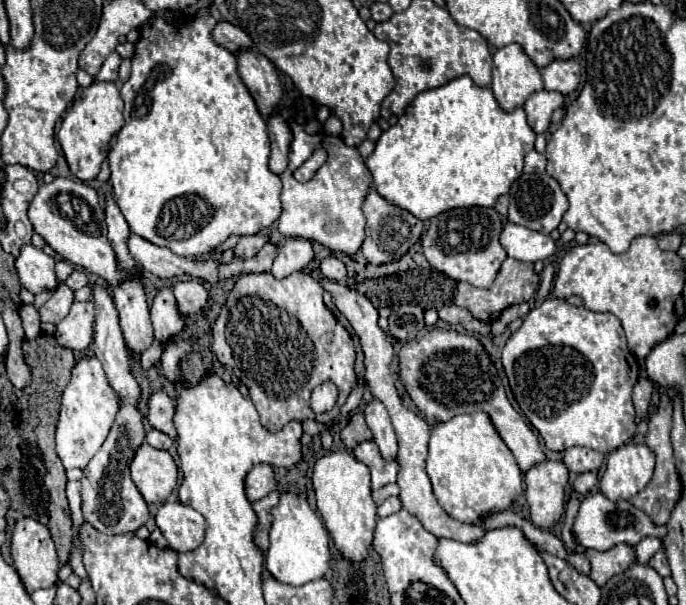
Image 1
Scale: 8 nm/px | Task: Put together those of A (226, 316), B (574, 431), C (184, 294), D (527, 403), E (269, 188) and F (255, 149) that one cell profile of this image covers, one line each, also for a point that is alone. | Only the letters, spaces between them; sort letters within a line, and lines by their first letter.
A
B D
C
E F

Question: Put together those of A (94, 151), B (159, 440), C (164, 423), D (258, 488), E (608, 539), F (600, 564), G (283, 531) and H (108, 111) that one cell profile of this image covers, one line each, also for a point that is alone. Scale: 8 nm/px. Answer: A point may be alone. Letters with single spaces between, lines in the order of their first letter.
A H
B
C
D
E
F
G

